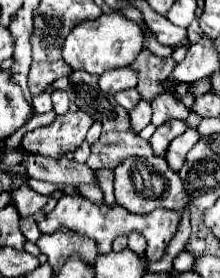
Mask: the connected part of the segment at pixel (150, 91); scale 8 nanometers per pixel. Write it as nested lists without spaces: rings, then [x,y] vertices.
[[[141,49],[141,53],[137,55],[137,59],[131,67],[139,73],[137,91],[141,93],[143,99],[151,101],[155,95],[163,93],[161,81],[165,81],[171,75],[175,61],[171,57],[161,59],[157,55],[153,55],[149,49]]]

